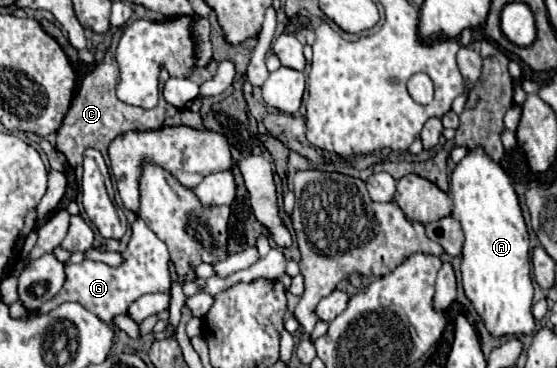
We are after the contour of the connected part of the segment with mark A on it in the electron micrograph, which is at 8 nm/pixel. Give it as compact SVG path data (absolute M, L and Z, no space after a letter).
M481 148L467 152L451 176L451 216L461 222L465 242L461 254L463 290L493 338L535 332L531 312L533 280L529 260L529 234L517 194L505 170L493 164Z

